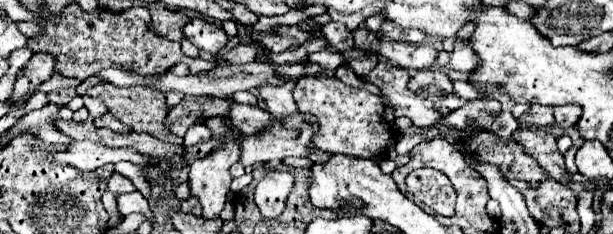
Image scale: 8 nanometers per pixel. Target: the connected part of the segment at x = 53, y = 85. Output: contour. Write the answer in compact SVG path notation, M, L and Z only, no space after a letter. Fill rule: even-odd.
M53 75L50 80L42 83L40 86L38 86L38 88L35 88L32 92L32 95L39 91L48 93L54 90L59 90L61 88L76 88L81 83L82 81L78 80L77 78L68 78L60 75Z

